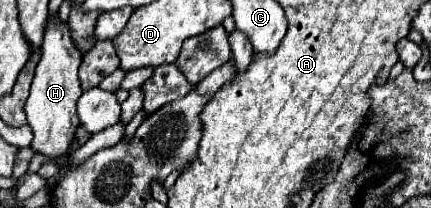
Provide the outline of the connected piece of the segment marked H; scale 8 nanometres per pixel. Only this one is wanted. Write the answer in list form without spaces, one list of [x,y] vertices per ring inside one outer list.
[[[57,16],[51,18],[45,30],[45,38],[41,44],[41,60],[35,70],[35,78],[31,84],[31,94],[25,102],[25,114],[27,114],[27,124],[33,130],[33,140],[31,148],[37,154],[43,154],[47,162],[39,168],[41,178],[51,178],[57,174],[59,166],[55,164],[57,158],[69,154],[69,146],[75,138],[75,130],[79,128],[79,116],[77,116],[77,98],[81,96],[81,86],[79,86],[79,64],[81,64],[81,54],[75,48],[67,24],[59,24]]]

